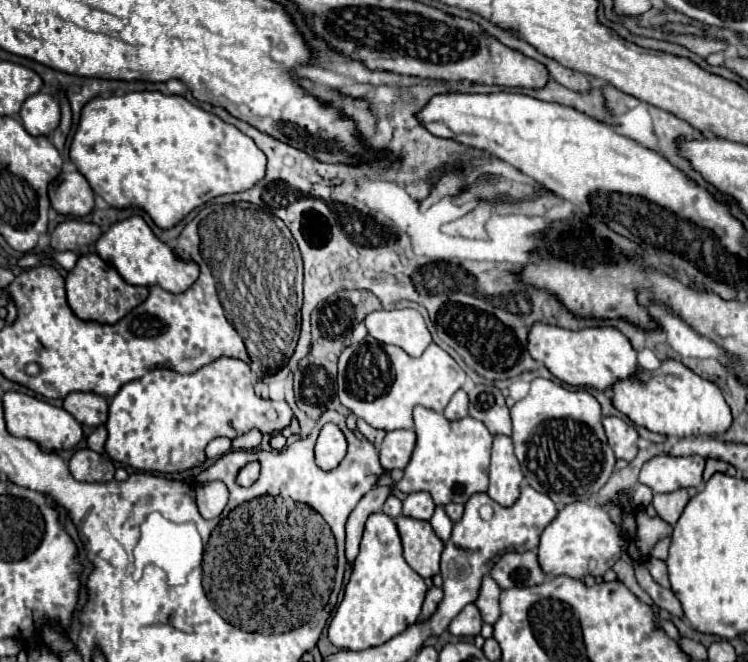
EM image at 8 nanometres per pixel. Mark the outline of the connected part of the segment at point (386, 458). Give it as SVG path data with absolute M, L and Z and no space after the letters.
M392 430L386 432L386 438L380 444L380 464L384 470L396 470L404 468L410 458L416 444L414 430Z

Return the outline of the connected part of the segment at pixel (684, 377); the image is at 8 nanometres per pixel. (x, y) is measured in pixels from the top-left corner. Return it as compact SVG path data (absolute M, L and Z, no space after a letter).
M664 360L656 372L636 372L632 378L612 384L612 406L626 414L636 426L666 436L712 436L732 424L730 408L716 384L700 378L682 362Z

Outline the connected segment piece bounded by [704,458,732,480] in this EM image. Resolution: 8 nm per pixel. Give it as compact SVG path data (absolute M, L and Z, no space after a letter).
M708 458L706 460L706 470L704 470L704 480L708 480L714 472L730 472L730 464L728 462L722 462L722 460L716 460L716 458Z

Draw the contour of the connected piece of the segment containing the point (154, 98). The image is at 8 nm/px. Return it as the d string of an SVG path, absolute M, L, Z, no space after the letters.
M144 90L144 92L128 92L128 94L122 94L122 96L110 96L110 98L92 98L82 114L80 114L80 122L78 122L78 128L76 128L76 134L72 138L72 144L70 144L70 160L76 164L78 172L84 174L84 178L88 180L88 184L92 186L94 194L102 196L110 206L114 208L128 208L128 206L136 206L136 208L142 208L150 214L150 218L154 220L156 226L160 228L172 228L176 226L184 216L188 216L194 208L210 202L212 198L216 196L222 196L222 194L232 194L232 192L240 192L240 190L248 190L252 188L260 178L264 178L266 174L266 158L264 158L264 152L252 142L252 138L248 138L246 134L242 134L236 126L232 124L226 124L222 122L216 114L210 114L210 112L204 112L202 108L190 104L186 98L182 96L172 96L172 94L162 94L162 92L150 92L150 90Z

